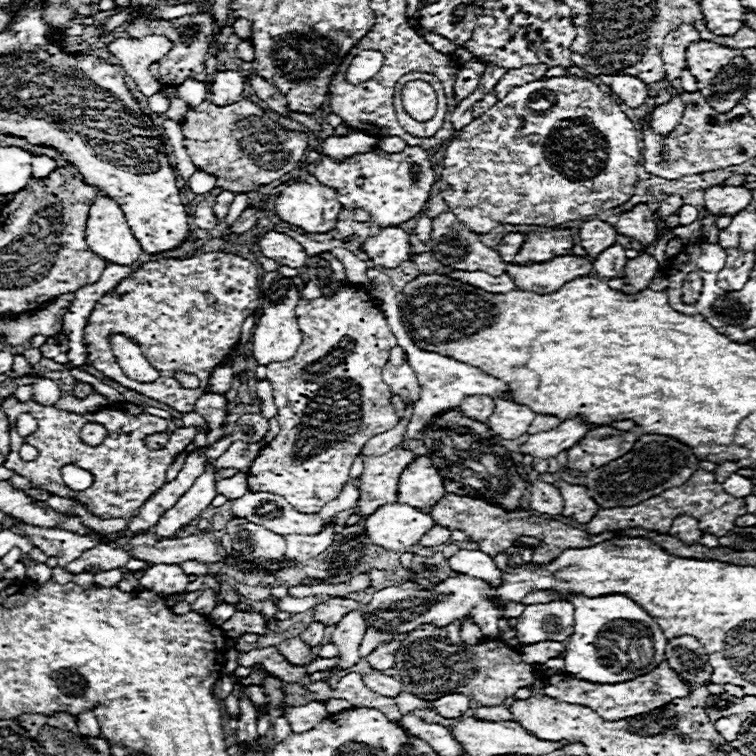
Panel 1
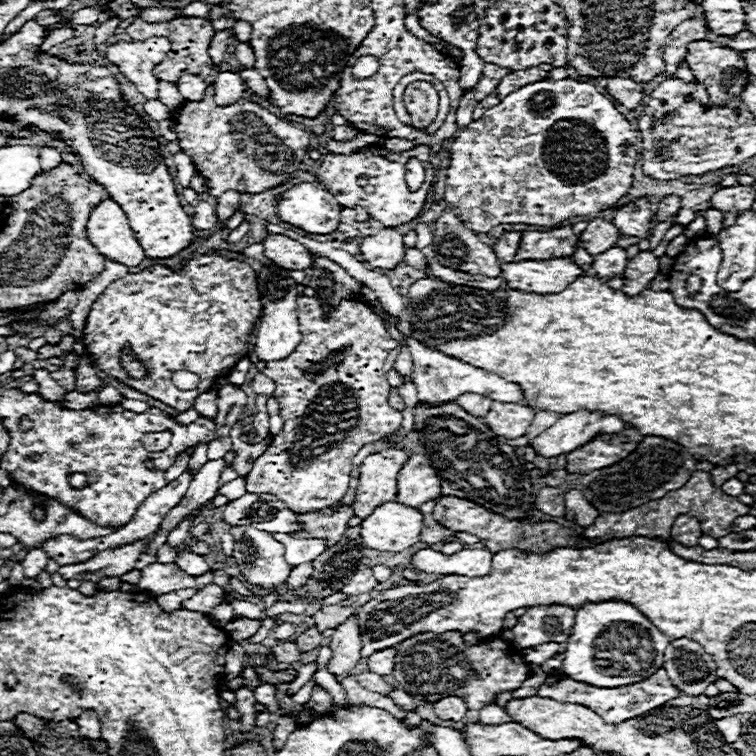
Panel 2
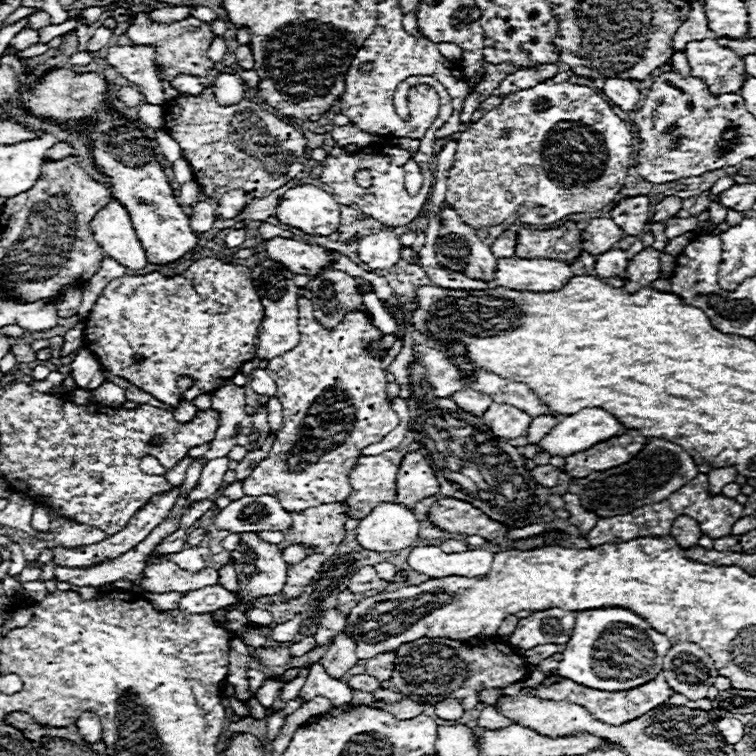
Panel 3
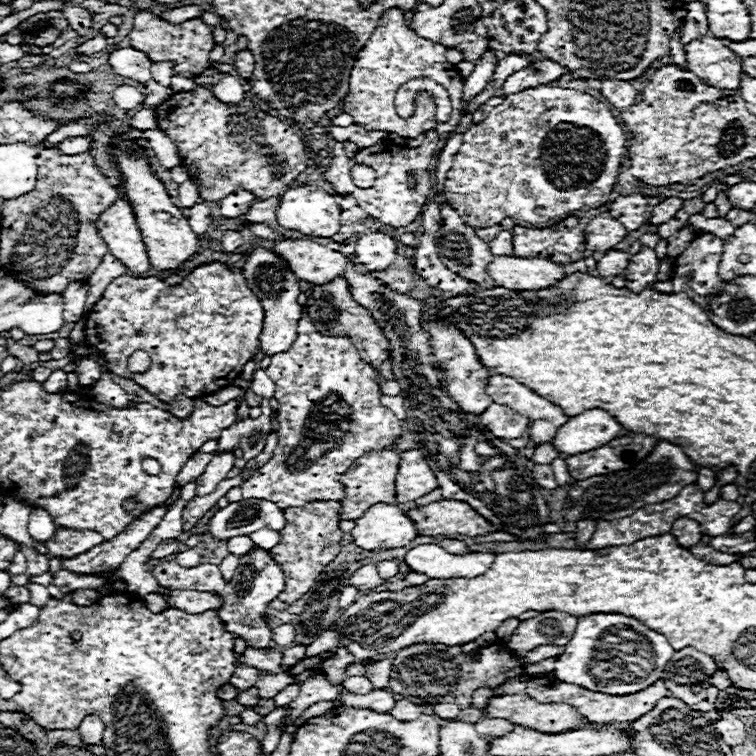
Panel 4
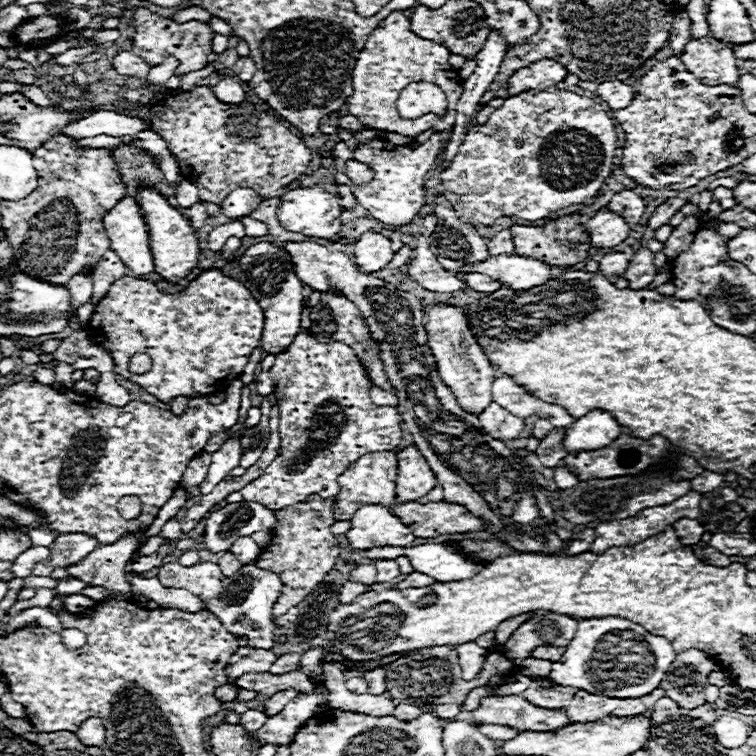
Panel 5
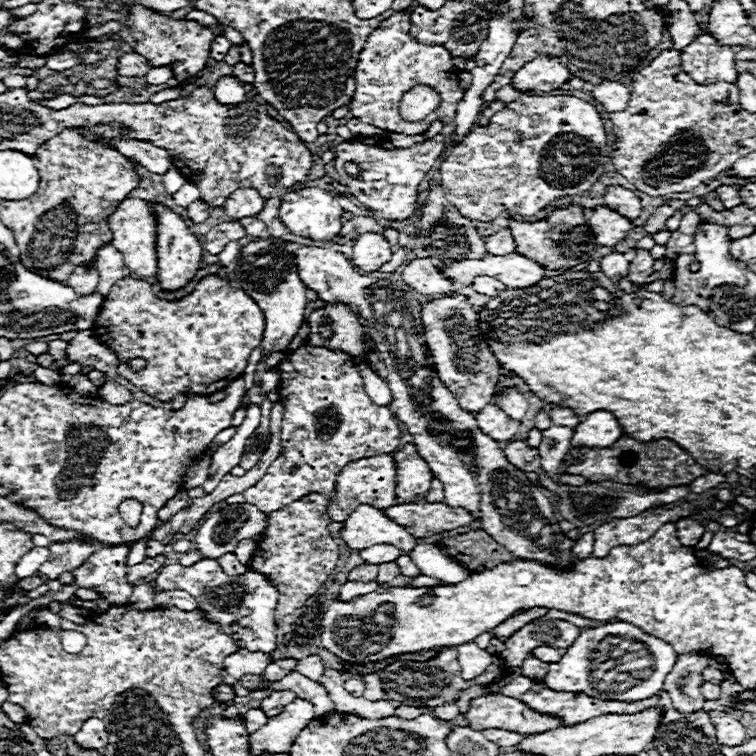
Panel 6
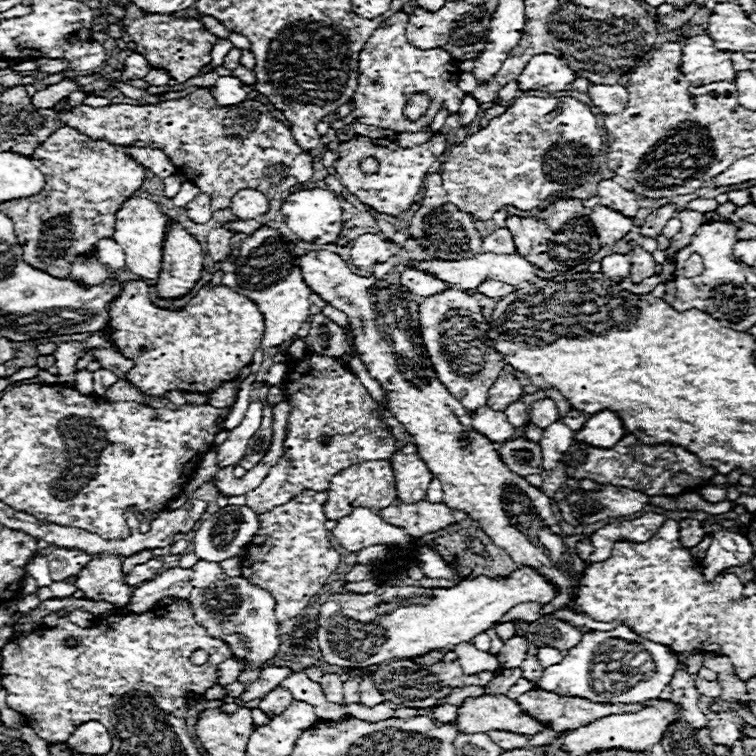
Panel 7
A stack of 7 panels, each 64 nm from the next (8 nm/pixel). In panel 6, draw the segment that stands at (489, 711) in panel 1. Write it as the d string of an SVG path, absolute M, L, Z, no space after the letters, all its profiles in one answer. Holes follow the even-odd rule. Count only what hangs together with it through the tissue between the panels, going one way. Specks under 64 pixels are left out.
M484 730L484 736L496 744L500 744L500 748L504 748L504 750L514 748L514 744L520 744L524 738L522 734L508 732L508 730Z

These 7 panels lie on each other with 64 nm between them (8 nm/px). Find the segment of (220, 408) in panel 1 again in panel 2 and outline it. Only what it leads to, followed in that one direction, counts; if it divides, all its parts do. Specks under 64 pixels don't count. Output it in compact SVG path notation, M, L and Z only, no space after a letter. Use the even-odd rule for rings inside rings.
M204 392L204 396L198 396L196 402L194 402L194 410L200 412L202 416L214 416L218 414L218 408L216 408L216 392Z

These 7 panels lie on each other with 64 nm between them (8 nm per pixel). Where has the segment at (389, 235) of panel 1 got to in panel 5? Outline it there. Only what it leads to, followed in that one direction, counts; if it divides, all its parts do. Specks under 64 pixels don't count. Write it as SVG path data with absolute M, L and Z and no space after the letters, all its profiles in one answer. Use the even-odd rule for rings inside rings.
M366 232L354 244L354 264L364 272L382 270L394 258L390 240L380 232Z

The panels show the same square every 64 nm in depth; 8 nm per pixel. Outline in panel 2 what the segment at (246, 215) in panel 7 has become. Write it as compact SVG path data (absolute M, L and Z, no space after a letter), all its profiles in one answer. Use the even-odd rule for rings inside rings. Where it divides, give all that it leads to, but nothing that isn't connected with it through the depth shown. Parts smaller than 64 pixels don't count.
M228 190L224 192L220 198L218 198L218 206L216 206L216 216L220 220L228 220L236 208L240 206L240 192L234 192L234 190Z

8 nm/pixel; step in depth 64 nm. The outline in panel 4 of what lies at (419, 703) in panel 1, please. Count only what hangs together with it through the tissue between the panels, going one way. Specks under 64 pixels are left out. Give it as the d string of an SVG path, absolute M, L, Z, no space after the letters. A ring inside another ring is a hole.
M344 690L336 700L334 700L334 706L344 706L344 708L364 708L364 710L370 710L372 712L378 712L378 714L384 714L384 712L390 712L394 708L394 694L391 691L372 690L367 694L352 694L348 690Z

